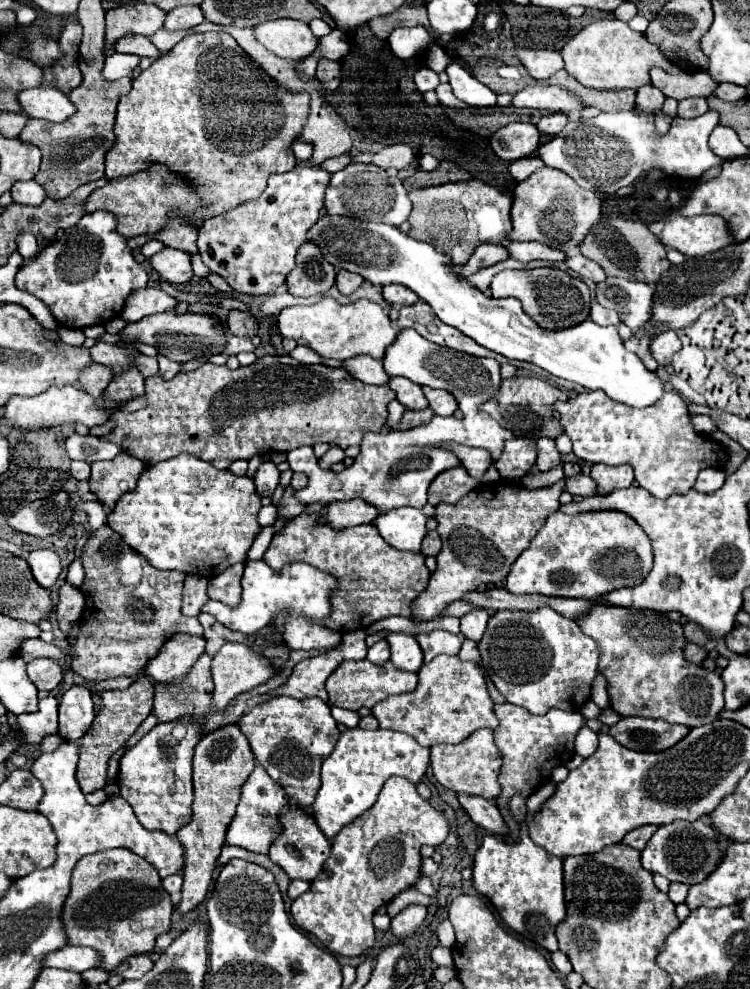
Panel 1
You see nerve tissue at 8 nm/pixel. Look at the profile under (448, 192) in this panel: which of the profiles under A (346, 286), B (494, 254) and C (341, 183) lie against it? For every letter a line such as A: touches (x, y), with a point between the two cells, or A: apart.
A: apart
B: touches (477, 248)
C: touches (411, 205)

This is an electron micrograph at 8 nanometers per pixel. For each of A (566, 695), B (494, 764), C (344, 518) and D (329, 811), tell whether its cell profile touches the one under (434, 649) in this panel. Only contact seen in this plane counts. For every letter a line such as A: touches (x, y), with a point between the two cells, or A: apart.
A: apart
B: apart
C: apart
D: apart

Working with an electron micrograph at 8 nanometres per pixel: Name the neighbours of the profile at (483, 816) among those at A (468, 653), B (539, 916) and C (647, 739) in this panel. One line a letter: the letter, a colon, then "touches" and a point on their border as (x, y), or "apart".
A: apart
B: touches (497, 835)
C: apart

